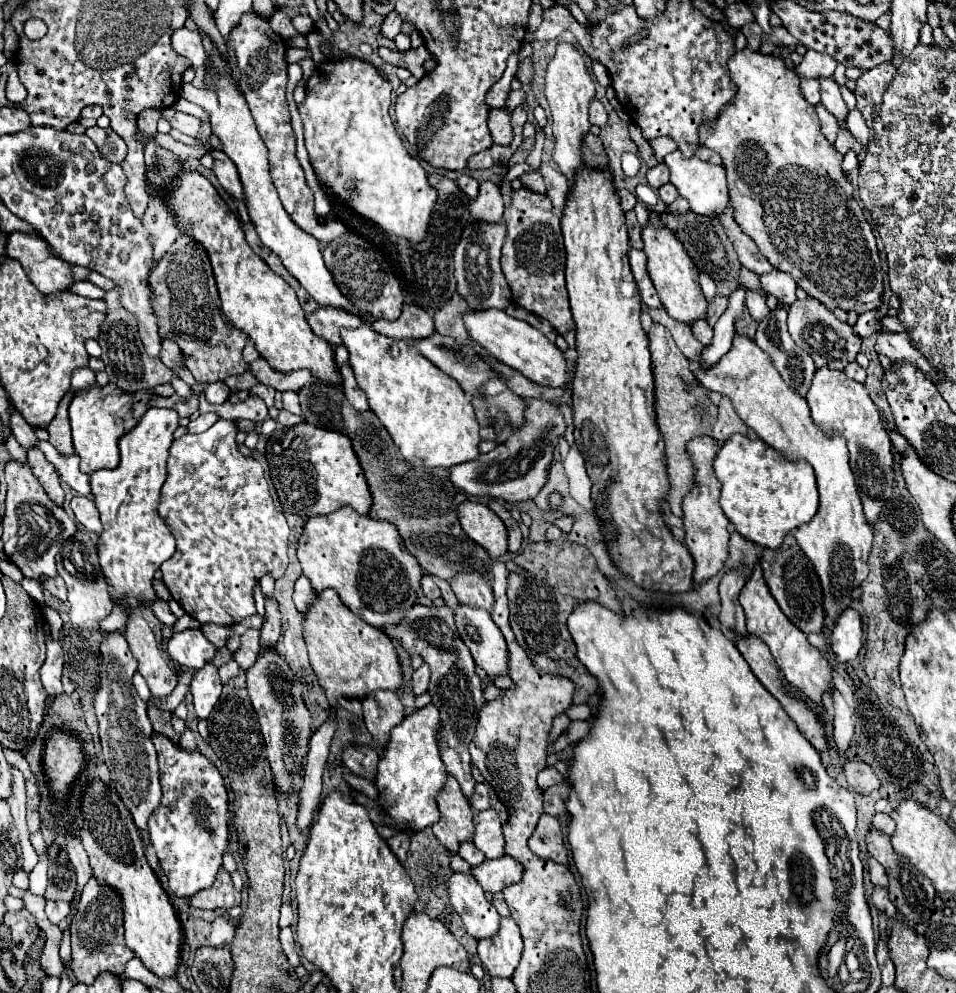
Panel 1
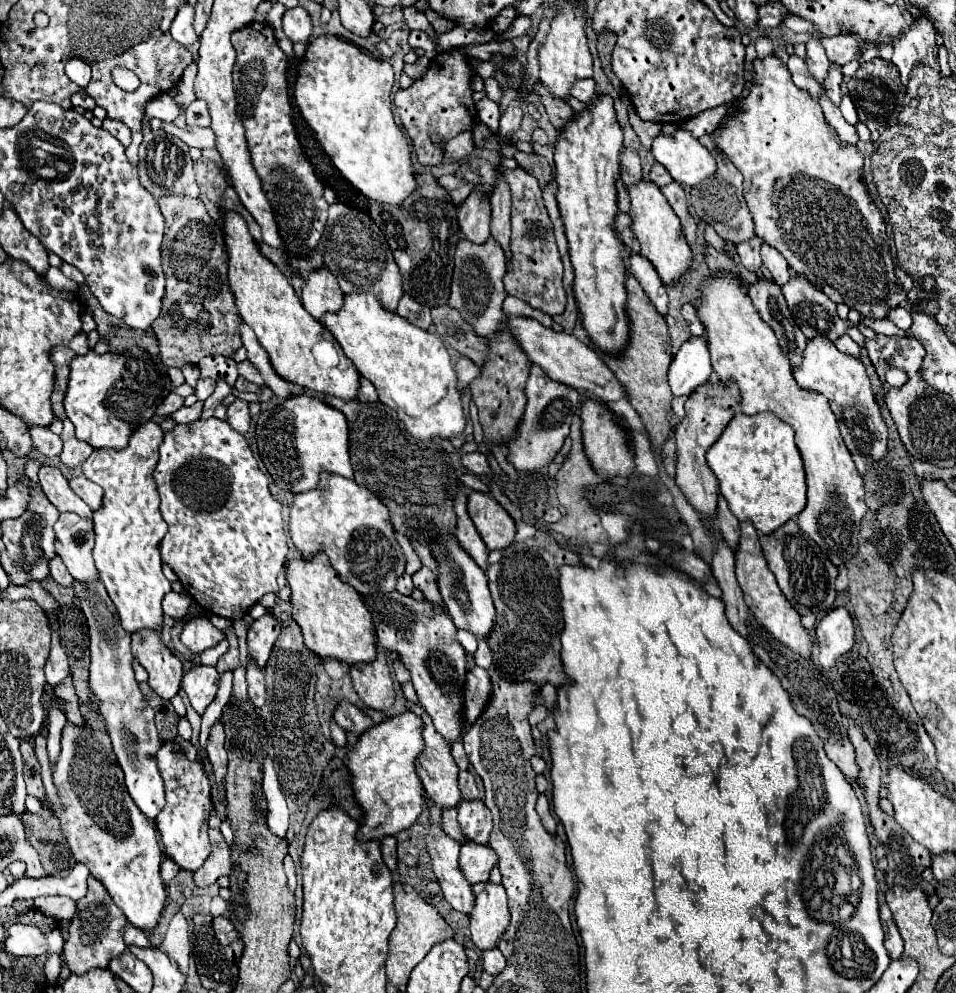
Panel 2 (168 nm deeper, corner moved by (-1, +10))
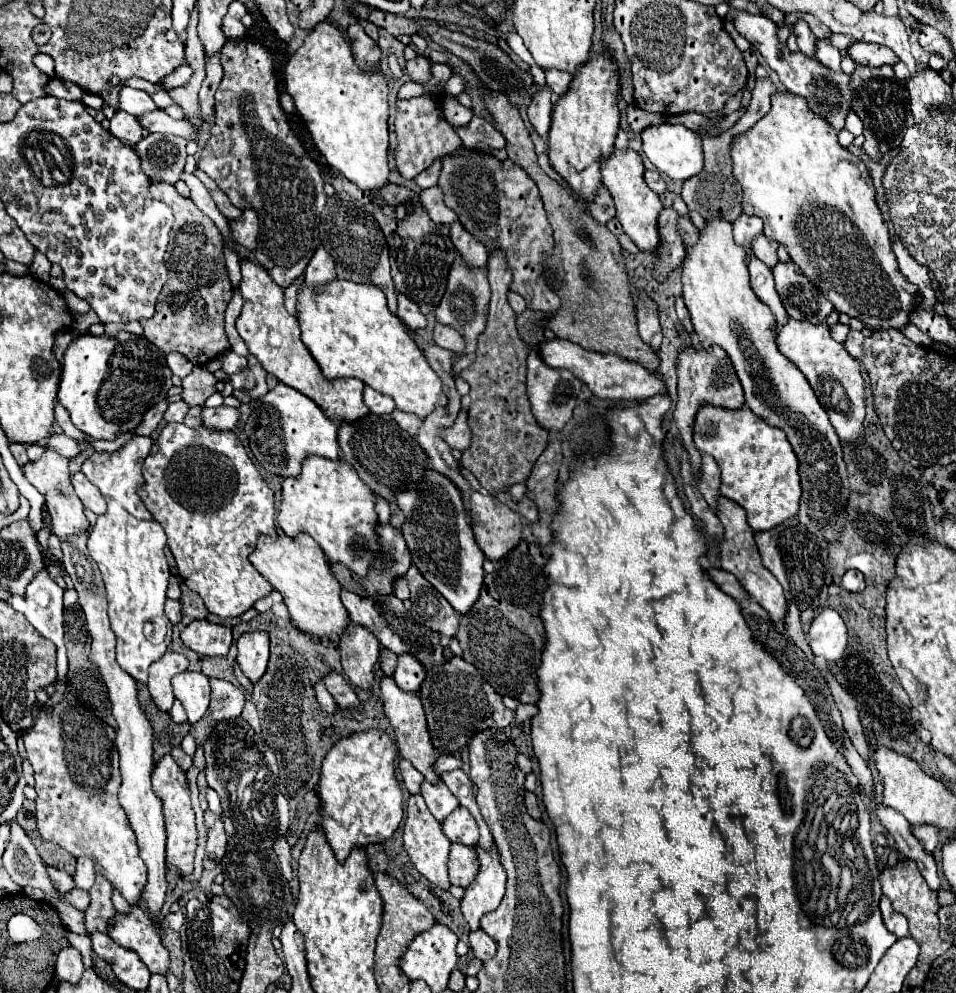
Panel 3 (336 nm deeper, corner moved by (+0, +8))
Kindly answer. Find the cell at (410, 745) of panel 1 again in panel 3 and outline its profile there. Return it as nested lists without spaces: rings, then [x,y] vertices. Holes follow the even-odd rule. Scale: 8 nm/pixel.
[[[380,730],[356,732],[346,738],[340,738],[324,756],[322,768],[320,768],[320,780],[316,786],[316,794],[320,798],[320,814],[322,814],[320,828],[324,830],[324,836],[340,864],[346,860],[346,856],[350,854],[352,848],[366,848],[368,844],[380,844],[396,832],[396,828],[404,816],[402,790],[394,776],[394,758],[396,756],[398,756],[398,752],[396,752],[392,738]]]

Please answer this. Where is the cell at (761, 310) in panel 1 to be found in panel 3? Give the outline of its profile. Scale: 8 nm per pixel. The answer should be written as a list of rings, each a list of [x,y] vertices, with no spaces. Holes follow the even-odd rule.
[[[742,212],[734,222],[734,240],[736,244],[742,244],[748,252],[750,252],[752,238],[760,232],[762,232],[762,220],[756,216],[748,216]]]

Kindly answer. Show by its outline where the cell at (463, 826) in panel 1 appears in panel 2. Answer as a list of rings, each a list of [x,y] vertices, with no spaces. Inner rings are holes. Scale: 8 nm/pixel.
[[[407,702],[407,708],[419,714],[425,722],[425,730],[423,730],[425,754],[417,760],[417,772],[423,780],[423,788],[437,808],[457,808],[461,802],[461,792],[457,786],[459,768],[451,756],[451,748],[433,730],[429,716],[423,712],[419,704]]]

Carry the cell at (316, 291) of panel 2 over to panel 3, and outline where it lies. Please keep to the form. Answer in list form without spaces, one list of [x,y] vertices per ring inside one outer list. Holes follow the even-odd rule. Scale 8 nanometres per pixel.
[[[318,246],[318,250],[312,256],[312,260],[308,262],[308,268],[306,268],[304,276],[306,276],[308,284],[312,284],[312,286],[328,284],[328,282],[332,282],[336,278],[334,260],[322,246]]]

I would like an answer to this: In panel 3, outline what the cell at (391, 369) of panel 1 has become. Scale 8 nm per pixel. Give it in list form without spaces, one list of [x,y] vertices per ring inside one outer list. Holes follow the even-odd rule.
[[[338,278],[316,288],[302,282],[296,300],[296,318],[302,330],[300,340],[328,380],[358,378],[366,386],[392,396],[398,410],[416,414],[418,418],[426,418],[436,404],[448,404],[438,374],[406,332],[402,320],[388,310],[380,288]]]

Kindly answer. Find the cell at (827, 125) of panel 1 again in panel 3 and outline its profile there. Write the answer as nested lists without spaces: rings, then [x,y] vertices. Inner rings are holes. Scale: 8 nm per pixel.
[[[818,40],[816,42],[816,58],[824,64],[824,66],[830,66],[834,70],[840,70],[840,50],[834,48],[828,40]]]

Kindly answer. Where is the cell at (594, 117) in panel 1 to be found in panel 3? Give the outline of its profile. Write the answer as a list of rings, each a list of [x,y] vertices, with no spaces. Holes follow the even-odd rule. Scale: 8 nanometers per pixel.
[[[544,68],[544,76],[546,76],[546,84],[550,86],[550,90],[556,92],[558,96],[562,96],[568,90],[570,80],[572,80],[570,72],[556,70],[556,68]]]

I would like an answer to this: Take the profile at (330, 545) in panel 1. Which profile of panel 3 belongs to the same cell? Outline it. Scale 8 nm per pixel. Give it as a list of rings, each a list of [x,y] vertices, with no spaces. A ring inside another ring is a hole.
[[[314,454],[306,456],[298,476],[282,478],[280,512],[276,520],[288,536],[308,532],[330,562],[342,562],[358,576],[368,572],[374,552],[378,552],[374,494],[344,460],[330,460]]]

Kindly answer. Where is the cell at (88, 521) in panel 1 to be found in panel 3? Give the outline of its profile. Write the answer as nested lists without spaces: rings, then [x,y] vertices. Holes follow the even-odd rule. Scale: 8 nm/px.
[[[76,472],[72,476],[72,484],[76,488],[76,494],[80,494],[82,504],[88,510],[92,510],[96,514],[104,514],[106,512],[106,500],[104,500],[104,496],[100,494],[100,490],[82,472]]]

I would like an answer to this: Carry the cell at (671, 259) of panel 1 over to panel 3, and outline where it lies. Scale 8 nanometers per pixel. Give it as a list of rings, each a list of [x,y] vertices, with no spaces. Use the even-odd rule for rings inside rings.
[[[614,148],[614,152],[602,160],[600,170],[602,170],[602,184],[608,188],[612,200],[614,200],[616,218],[620,220],[624,232],[634,240],[634,244],[642,252],[654,254],[658,248],[658,242],[660,242],[658,232],[656,232],[656,220],[658,220],[658,212],[662,210],[662,202],[658,198],[658,194],[652,192],[642,178],[644,166],[642,166],[640,154],[636,154],[632,148],[628,148],[626,152]]]

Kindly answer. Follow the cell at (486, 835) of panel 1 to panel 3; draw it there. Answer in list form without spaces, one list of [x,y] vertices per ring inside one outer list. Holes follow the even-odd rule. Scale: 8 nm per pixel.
[[[458,806],[444,822],[442,822],[442,832],[450,838],[450,842],[474,846],[478,840],[478,826],[468,812],[468,808]]]

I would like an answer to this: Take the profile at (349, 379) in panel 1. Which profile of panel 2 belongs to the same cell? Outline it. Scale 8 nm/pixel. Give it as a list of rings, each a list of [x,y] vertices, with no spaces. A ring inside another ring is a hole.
[[[359,378],[359,394],[357,394],[357,398],[361,402],[377,402],[375,386],[367,378]]]

